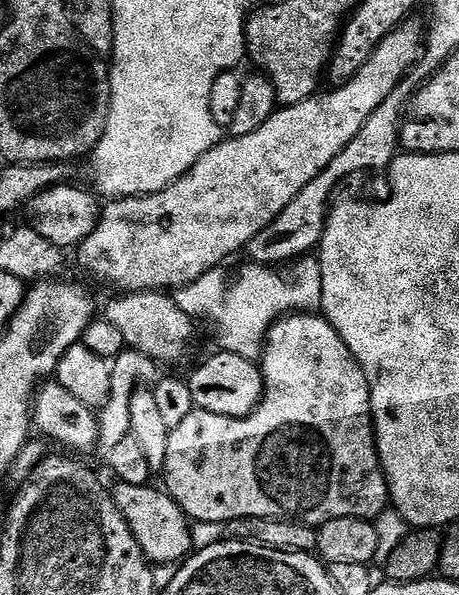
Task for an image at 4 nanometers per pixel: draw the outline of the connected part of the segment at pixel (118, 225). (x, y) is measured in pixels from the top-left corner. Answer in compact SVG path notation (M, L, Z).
M410 19L404 21L391 35L387 35L371 51L371 57L351 80L333 87L330 93L318 91L313 96L303 99L303 103L295 103L278 108L277 112L259 127L259 131L251 131L251 135L242 137L230 136L228 139L218 141L217 145L202 155L182 177L171 183L163 191L152 193L146 197L131 197L121 200L110 200L100 210L97 226L85 239L76 246L77 261L97 281L105 285L114 285L122 294L142 293L148 289L154 291L176 291L185 285L195 283L199 275L207 271L224 266L225 260L232 253L246 248L259 231L263 231L277 218L363 131L363 123L371 119L371 115L395 91L401 80L407 76L410 69L421 59L423 48L423 25Z

